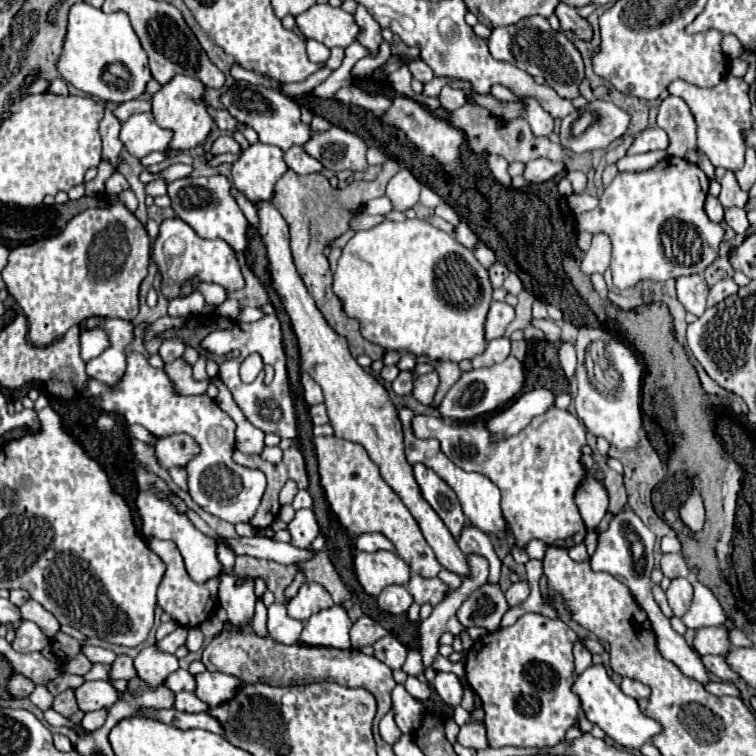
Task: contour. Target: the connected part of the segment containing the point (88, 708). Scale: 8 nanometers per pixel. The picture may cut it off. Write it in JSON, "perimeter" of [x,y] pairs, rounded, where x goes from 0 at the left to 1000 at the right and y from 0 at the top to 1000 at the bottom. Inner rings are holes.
{"perimeter":[[[128,899],[128,902],[112,902],[110,907],[104,907],[99,913],[102,918],[102,929],[104,937],[110,942],[123,942],[123,939],[134,939],[142,937],[147,931],[155,929],[157,915],[139,899]]]}

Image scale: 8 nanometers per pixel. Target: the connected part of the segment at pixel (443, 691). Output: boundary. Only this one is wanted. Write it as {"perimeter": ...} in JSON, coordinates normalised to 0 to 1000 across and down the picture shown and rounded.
{"perimeter":[[[581,889],[578,897],[573,899],[573,905],[575,905],[578,918],[586,923],[589,931],[597,931],[597,934],[610,931],[610,926],[612,926],[612,905],[602,892]]]}

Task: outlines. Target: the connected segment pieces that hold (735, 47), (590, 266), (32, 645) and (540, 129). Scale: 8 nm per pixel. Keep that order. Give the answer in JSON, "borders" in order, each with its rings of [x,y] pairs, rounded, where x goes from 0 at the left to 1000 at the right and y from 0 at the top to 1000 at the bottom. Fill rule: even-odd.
{"borders":[[[[962,45],[956,50],[956,69],[962,71],[962,77],[978,77],[980,69],[983,69],[983,61],[970,45]]],[[[790,310],[784,312],[784,323],[774,333],[766,352],[776,365],[782,365],[784,360],[798,362],[806,354],[806,344],[808,344],[808,320],[800,310]]],[[[30,820],[20,833],[20,847],[15,854],[22,862],[49,862],[49,860],[57,860],[62,852],[65,852],[65,844],[54,836],[54,831],[46,823]]],[[[697,130],[694,159],[708,180],[726,180],[731,175],[731,156],[710,135],[702,135],[702,130]]]]}

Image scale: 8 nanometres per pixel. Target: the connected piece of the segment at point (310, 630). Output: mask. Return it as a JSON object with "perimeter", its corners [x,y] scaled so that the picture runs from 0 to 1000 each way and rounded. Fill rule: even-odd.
{"perimeter":[[[451,802],[425,807],[406,820],[398,836],[398,849],[430,857],[464,857],[462,849],[464,825],[467,823],[462,820],[459,807]]]}

